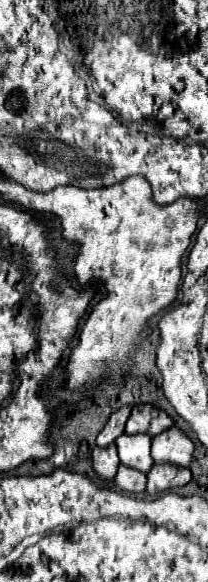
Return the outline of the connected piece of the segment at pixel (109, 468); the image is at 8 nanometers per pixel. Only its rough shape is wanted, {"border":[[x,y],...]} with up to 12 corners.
{"border":[[117,447],[93,449],[93,469],[113,479],[119,467]]}

